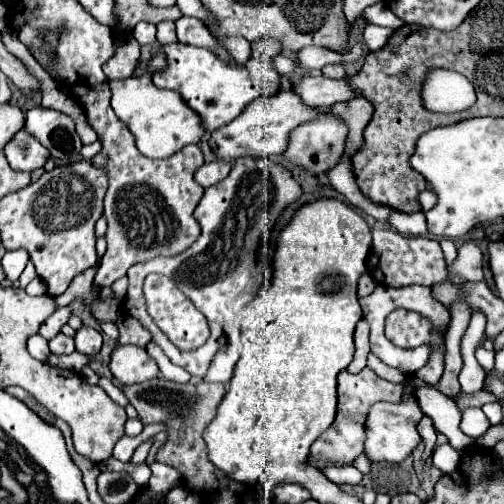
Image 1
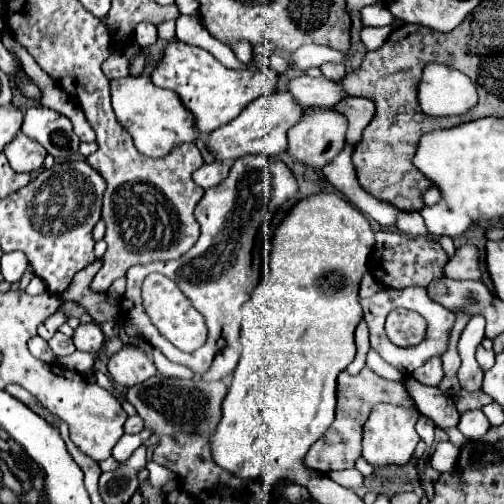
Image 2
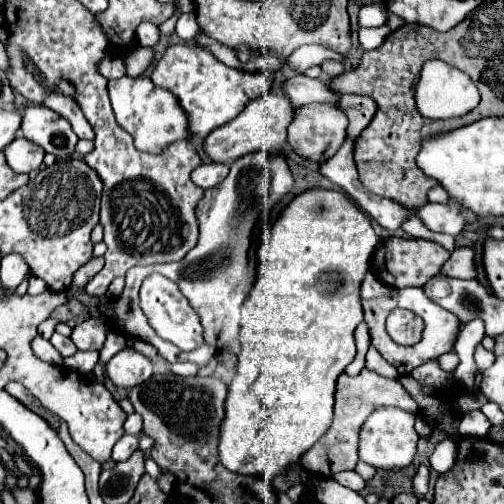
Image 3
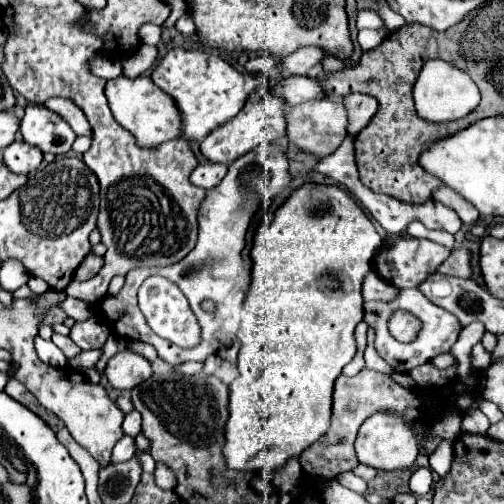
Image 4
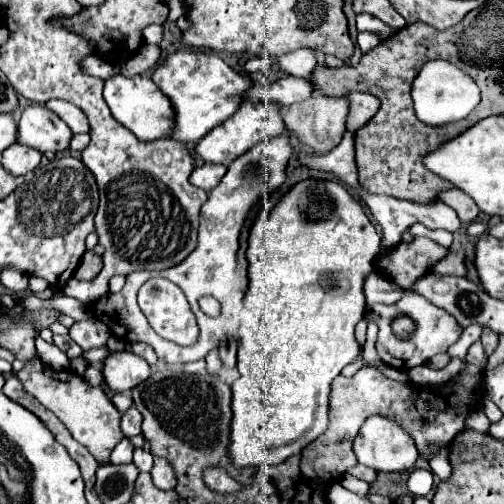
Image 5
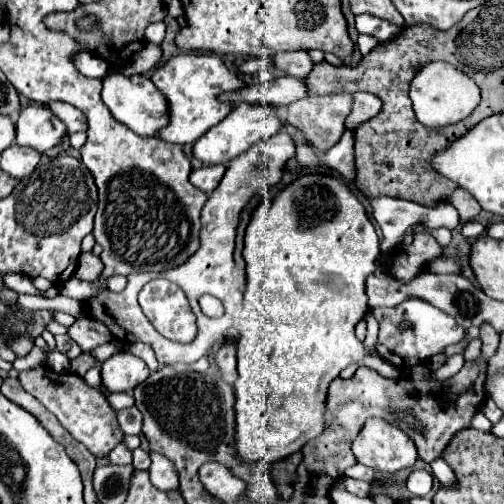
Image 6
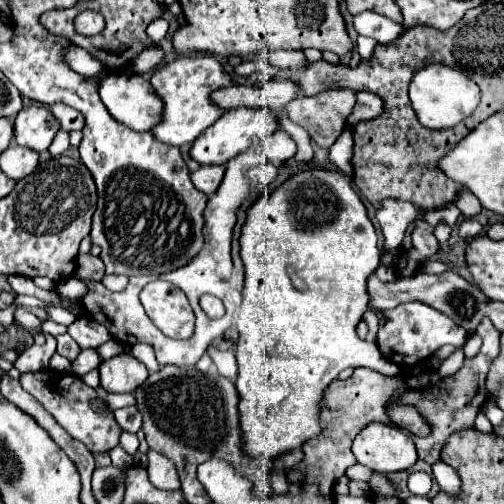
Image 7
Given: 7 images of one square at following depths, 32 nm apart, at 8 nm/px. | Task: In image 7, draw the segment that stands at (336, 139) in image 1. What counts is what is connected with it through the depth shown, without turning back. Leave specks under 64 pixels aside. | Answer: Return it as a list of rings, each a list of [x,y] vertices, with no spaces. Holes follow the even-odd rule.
[[[326,88],[324,92],[318,92],[318,96],[308,96],[308,98],[296,98],[290,100],[284,110],[288,114],[290,120],[298,122],[300,126],[304,126],[310,132],[310,138],[322,146],[322,148],[330,148],[336,138],[342,134],[342,128],[346,124],[348,114],[352,112],[356,104],[356,92],[352,92],[350,88]]]

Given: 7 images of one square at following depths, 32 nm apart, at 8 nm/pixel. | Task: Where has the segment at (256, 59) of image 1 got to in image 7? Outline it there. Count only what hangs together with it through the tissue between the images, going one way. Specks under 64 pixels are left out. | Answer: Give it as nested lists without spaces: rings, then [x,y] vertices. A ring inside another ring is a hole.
[[[178,56],[150,78],[158,98],[162,100],[162,120],[156,126],[152,126],[150,134],[160,140],[162,144],[174,144],[174,146],[186,146],[192,144],[204,128],[208,128],[214,120],[218,120],[224,112],[208,102],[208,94],[216,88],[230,86],[230,78],[222,72],[222,64],[210,56]]]

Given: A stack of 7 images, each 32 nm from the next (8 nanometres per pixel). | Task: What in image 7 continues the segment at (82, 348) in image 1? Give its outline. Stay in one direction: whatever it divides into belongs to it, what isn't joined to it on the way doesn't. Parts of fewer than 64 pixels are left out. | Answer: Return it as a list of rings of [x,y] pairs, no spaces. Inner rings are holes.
[[[78,318],[76,322],[72,322],[68,326],[68,334],[78,342],[80,348],[98,348],[100,344],[112,339],[112,335],[103,324],[98,324],[96,330],[88,318]]]

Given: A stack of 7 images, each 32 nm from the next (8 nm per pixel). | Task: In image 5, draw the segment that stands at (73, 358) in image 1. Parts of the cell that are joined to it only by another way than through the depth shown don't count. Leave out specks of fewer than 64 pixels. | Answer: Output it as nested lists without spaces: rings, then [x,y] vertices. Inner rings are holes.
[[[100,346],[100,348],[94,348],[94,350],[82,354],[82,358],[86,358],[90,364],[100,364],[100,362],[104,362],[108,356],[110,356],[110,348],[108,348],[108,346]]]

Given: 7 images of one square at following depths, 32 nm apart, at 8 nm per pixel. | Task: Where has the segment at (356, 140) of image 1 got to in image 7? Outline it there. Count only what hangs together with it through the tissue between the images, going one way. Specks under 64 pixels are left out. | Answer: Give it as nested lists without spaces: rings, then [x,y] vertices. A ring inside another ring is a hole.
[[[358,92],[356,94],[356,106],[354,106],[352,114],[348,116],[348,124],[372,120],[372,118],[380,116],[380,112],[384,112],[384,102],[380,100],[380,96],[370,94],[370,92]]]

